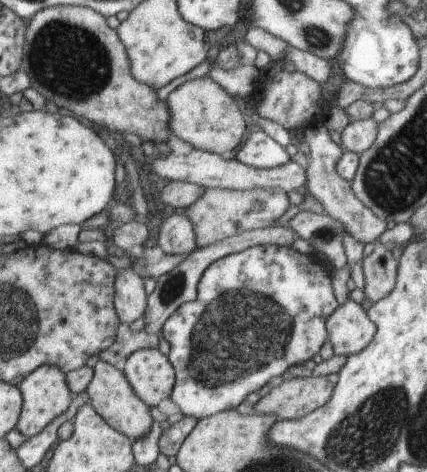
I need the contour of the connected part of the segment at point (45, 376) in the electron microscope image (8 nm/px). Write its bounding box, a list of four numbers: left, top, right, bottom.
[16,365,74,440]

